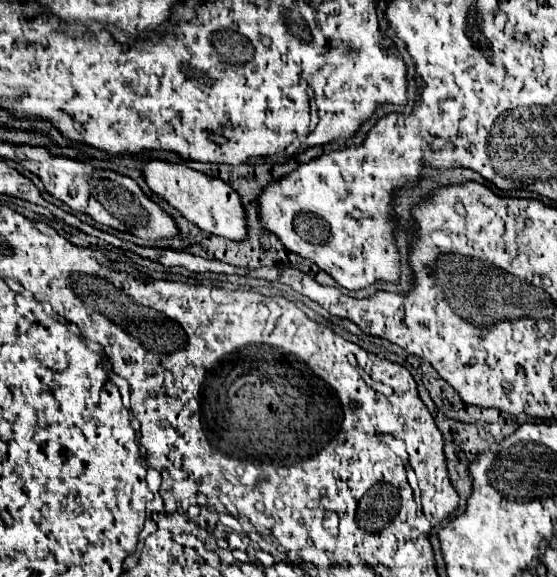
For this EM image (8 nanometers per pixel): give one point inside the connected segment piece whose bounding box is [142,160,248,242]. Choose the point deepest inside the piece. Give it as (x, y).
(215, 207)

